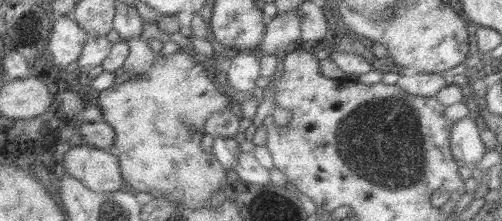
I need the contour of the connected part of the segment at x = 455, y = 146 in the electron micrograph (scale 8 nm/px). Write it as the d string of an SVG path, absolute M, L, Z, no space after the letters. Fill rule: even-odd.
M467 115L453 123L449 136L452 156L457 163L473 165L485 155L485 144L479 137L479 127L473 115Z

